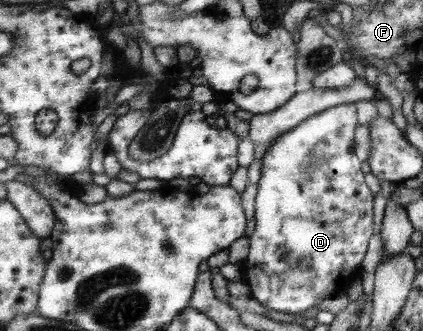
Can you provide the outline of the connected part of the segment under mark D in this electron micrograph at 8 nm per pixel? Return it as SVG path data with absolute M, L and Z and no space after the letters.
M355 102L334 106L283 133L262 156L254 204L255 231L248 236L250 249L241 264L252 297L264 307L301 314L355 282L355 272L359 270L369 238L373 236L373 192L363 182L365 178L359 170L361 160L353 150L355 126Z

